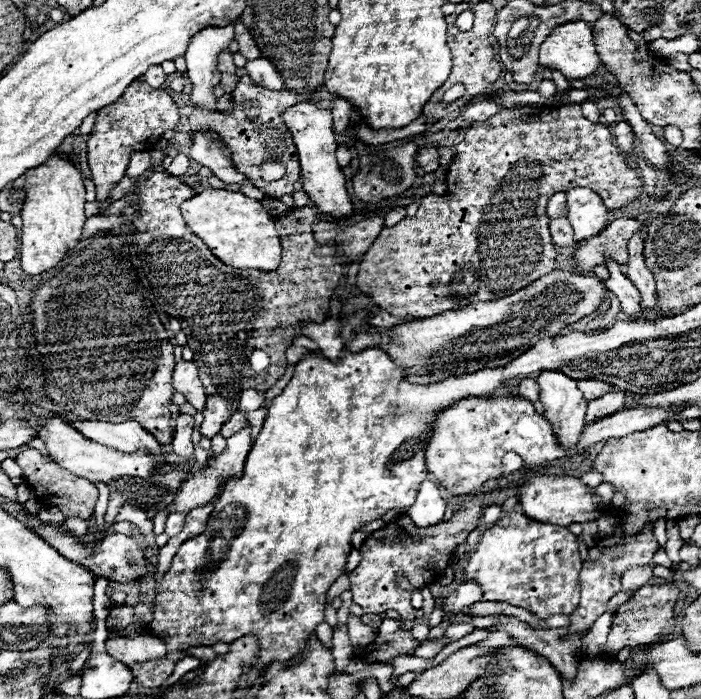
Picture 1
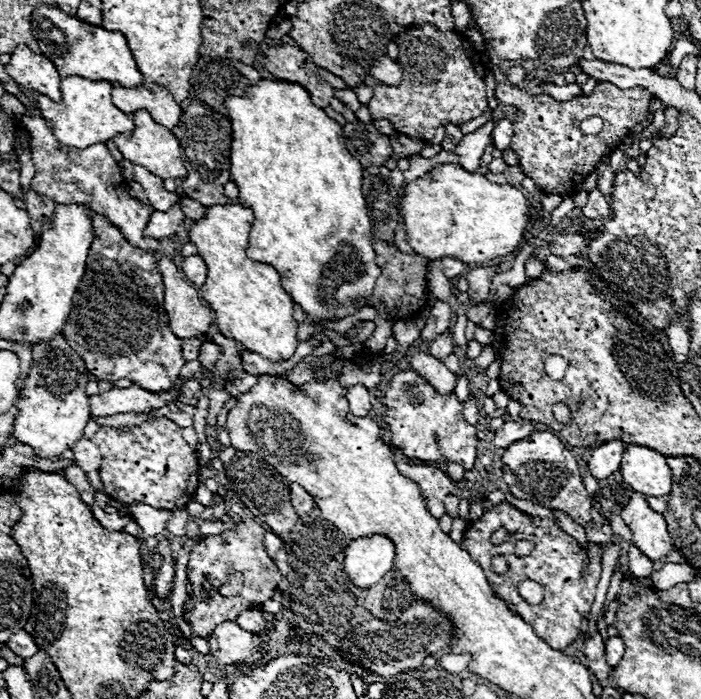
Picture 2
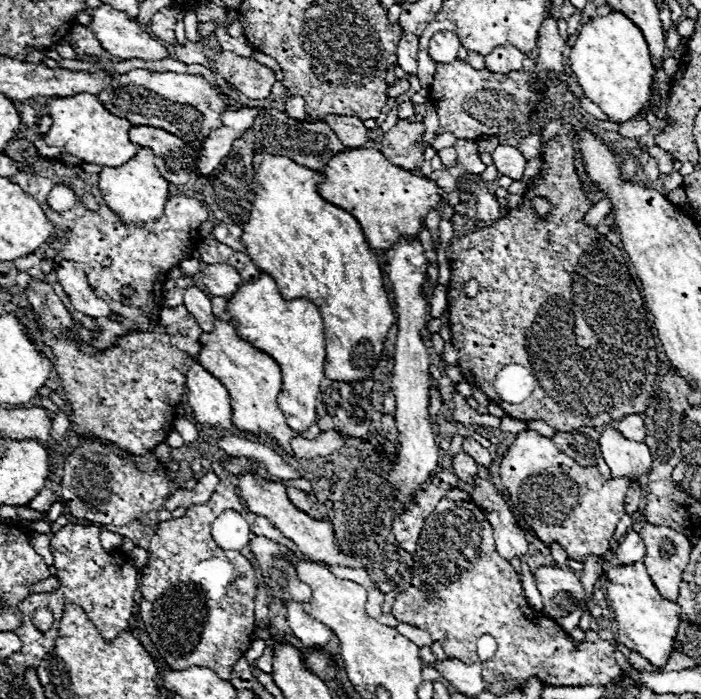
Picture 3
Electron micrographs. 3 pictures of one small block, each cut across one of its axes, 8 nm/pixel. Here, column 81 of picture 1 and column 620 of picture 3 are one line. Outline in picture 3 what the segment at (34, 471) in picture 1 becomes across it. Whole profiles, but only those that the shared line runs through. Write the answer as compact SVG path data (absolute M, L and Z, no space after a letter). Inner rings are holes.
M534 430L516 436L500 462L500 478L534 534L548 546L558 542L578 562L588 554L602 556L608 550L614 528L624 516L624 498L630 488L628 478L604 480L596 466L580 466Z

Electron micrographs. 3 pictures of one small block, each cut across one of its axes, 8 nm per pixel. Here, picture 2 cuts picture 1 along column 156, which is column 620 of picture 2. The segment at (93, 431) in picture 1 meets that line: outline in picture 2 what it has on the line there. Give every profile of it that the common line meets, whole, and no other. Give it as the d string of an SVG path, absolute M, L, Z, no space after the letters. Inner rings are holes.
M610 440L592 450L592 458L588 460L588 470L596 480L608 478L612 472L620 470L620 458L624 452L624 444L620 440Z

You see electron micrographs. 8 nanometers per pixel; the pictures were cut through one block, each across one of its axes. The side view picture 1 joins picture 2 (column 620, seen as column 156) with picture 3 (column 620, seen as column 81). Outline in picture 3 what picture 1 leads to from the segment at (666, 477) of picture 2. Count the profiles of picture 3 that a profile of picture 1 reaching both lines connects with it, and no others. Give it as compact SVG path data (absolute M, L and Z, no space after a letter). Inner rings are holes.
M606 428L600 434L600 452L614 478L632 478L632 474L650 472L652 454L648 446L624 438L616 428Z

